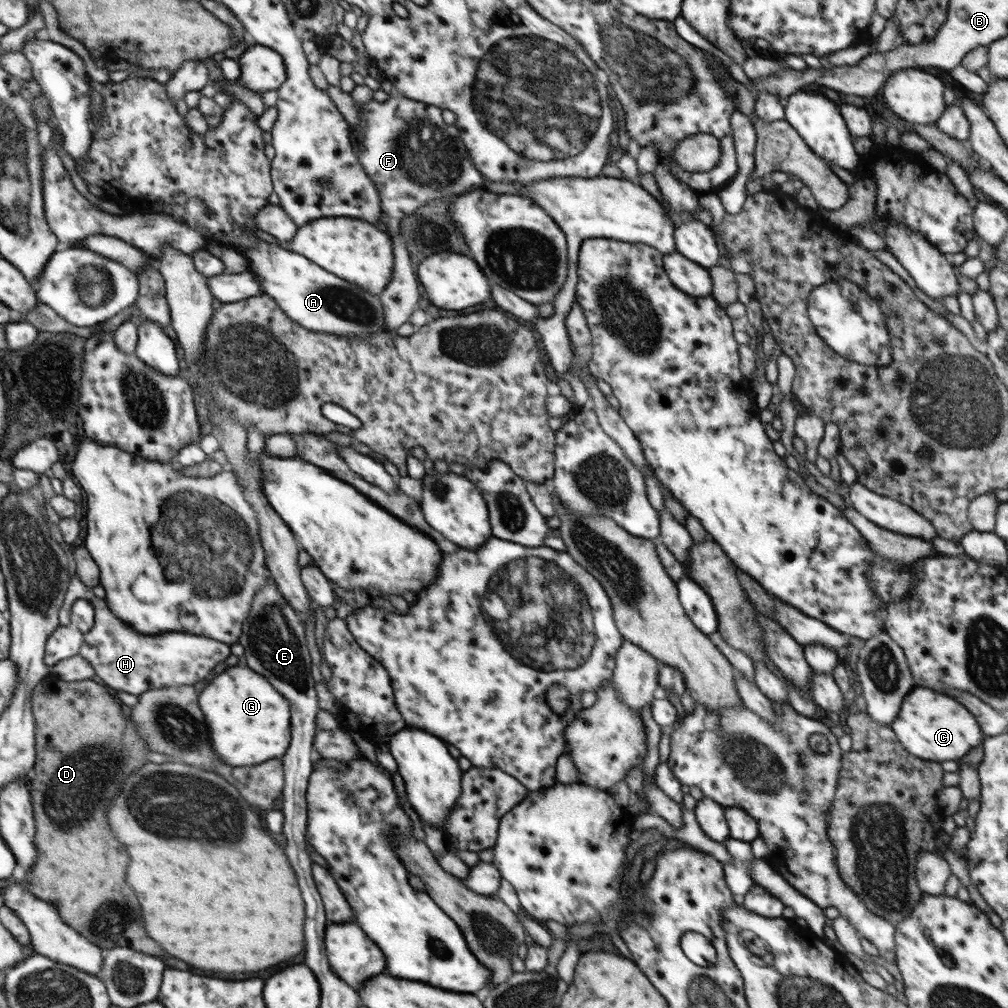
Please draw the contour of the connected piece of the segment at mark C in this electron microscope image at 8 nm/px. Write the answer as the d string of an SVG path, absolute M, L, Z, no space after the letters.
M916 688L904 698L902 708L890 728L911 755L940 764L944 761L958 762L986 738L974 716L962 704L928 688Z

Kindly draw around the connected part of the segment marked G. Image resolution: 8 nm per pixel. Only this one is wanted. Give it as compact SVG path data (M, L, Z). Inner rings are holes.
M234 665L227 666L228 670L222 672L212 680L210 686L202 690L200 706L206 708L206 721L210 724L210 740L214 746L214 752L226 764L234 767L246 767L262 764L268 760L282 759L288 750L291 741L292 715L290 715L290 703L271 684L254 669L248 666L240 668Z

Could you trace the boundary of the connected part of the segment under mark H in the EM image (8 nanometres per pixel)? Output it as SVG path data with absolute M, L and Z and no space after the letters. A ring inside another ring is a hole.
M75 574L70 577L69 590L65 596L64 606L60 612L60 623L62 625L70 624L70 610L76 600L88 600L95 610L95 621L93 627L83 636L83 641L79 650L79 655L85 658L95 670L95 674L102 678L102 682L115 690L124 690L128 694L140 697L143 692L156 690L157 688L178 687L183 684L194 684L201 681L212 668L219 670L223 662L231 654L231 645L212 640L206 636L196 636L188 632L159 632L157 635L142 634L126 624L124 620L116 615L110 609L108 601L96 597L92 588L86 585L80 577Z

